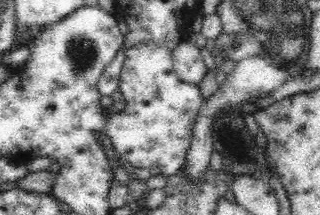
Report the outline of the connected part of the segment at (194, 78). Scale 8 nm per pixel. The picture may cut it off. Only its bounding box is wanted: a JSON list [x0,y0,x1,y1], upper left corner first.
[171,39,209,83]

